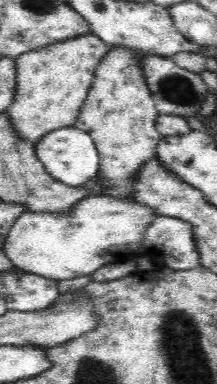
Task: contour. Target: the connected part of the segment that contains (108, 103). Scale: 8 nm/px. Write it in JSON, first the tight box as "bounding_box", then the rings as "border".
{"bounding_box":[74,45,162,199],"border":[[[116,45],[110,48],[96,69],[93,84],[74,125],[90,134],[98,150],[100,194],[131,199],[134,176],[146,161],[157,155],[162,136],[156,130],[156,117],[160,113],[148,89],[142,63],[146,55],[153,53]]]}

